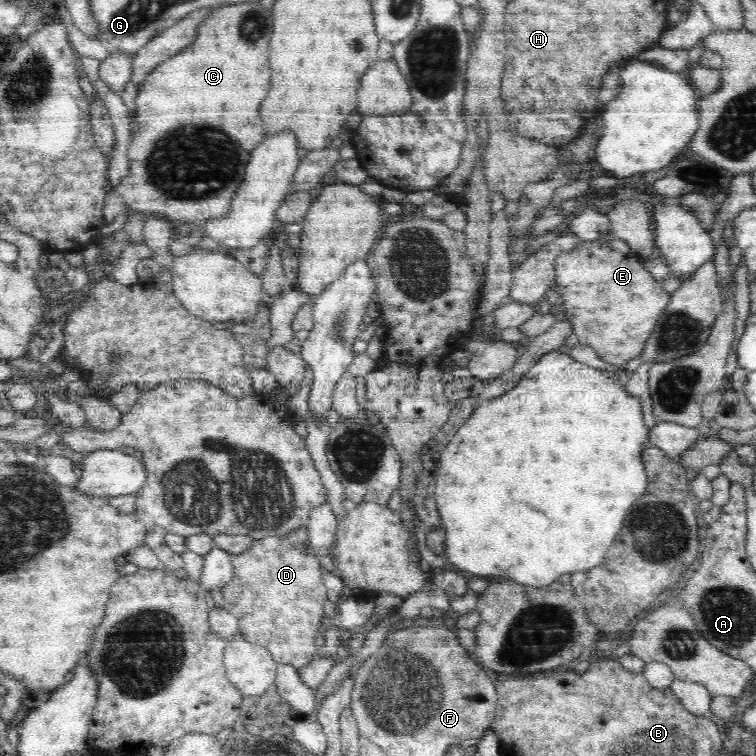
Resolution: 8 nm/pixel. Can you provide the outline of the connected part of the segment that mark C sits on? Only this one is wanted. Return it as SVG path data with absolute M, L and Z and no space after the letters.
M254 2L236 3L234 5L224 5L220 9L206 17L206 22L200 24L196 36L196 42L188 48L184 48L182 52L171 56L162 64L159 64L152 72L146 75L141 87L138 88L137 97L134 99L134 122L136 122L136 132L130 140L130 146L127 151L129 162L128 174L120 179L118 186L114 189L127 204L131 211L158 213L158 218L165 218L177 225L180 222L190 224L197 223L202 227L206 220L214 220L214 218L224 218L230 208L232 208L232 198L236 194L236 190L240 188L242 180L244 180L246 164L250 160L250 152L266 138L266 130L264 130L264 122L260 120L260 102L264 100L268 88L270 88L270 66L268 66L268 44L270 44L270 36L272 36L272 10L268 10L262 4Z

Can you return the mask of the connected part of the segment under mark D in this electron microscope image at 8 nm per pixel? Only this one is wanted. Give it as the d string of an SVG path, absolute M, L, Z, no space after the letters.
M283 537L253 539L247 551L232 555L231 563L232 580L220 587L220 591L223 594L223 608L238 617L238 634L248 642L267 648L273 659L280 664L290 664L299 669L312 659L317 659L321 652L316 646L316 635L321 632L324 622L323 608L327 590L322 582L322 563L314 555L312 547L298 549L288 544Z

